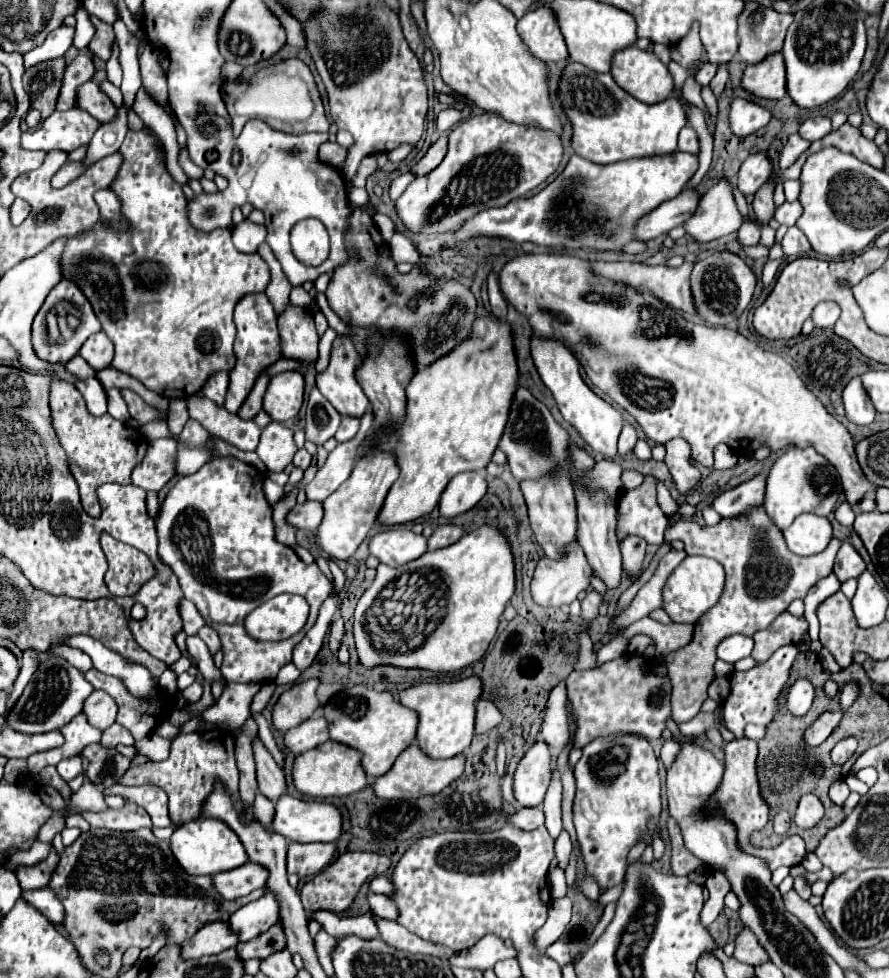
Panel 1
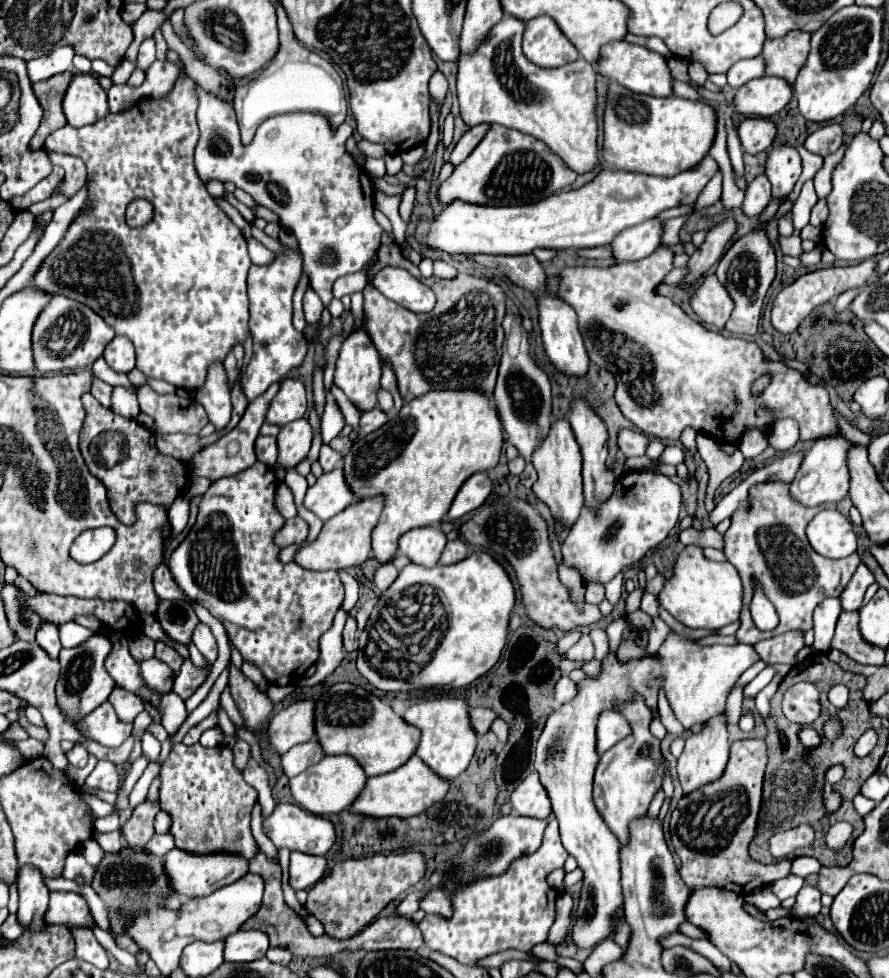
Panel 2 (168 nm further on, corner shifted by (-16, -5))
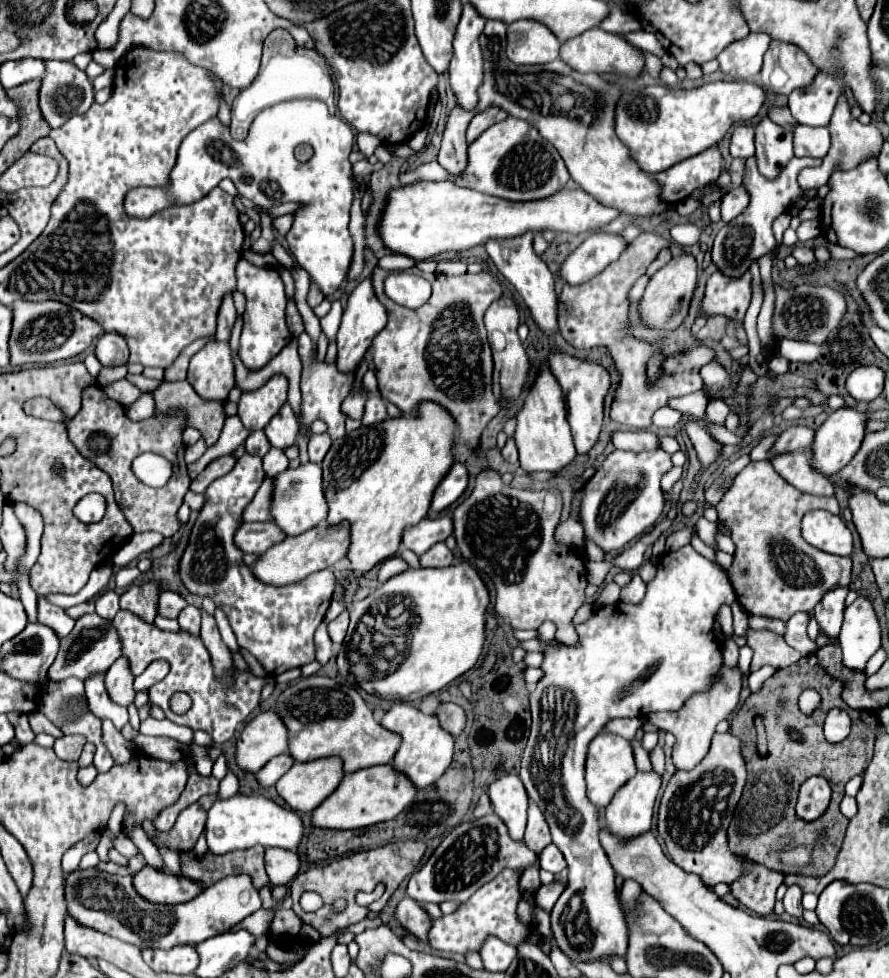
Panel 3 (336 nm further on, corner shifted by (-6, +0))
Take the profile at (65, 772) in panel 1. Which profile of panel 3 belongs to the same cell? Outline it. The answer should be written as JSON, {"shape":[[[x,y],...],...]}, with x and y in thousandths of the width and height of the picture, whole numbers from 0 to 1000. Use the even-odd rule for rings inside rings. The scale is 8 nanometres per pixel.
{"shape":[[[70,752],[61,760],[61,768],[70,778],[85,778],[97,760],[94,752]]]}

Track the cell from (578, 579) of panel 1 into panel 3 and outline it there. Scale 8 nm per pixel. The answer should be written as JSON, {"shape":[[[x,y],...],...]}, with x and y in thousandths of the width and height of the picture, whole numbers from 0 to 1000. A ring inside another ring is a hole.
{"shape":[[[691,459],[655,500],[650,527],[657,535],[659,551],[668,551],[679,563],[693,563],[733,539],[747,520],[742,490],[751,480],[756,480],[756,471],[749,461],[713,463]]]}

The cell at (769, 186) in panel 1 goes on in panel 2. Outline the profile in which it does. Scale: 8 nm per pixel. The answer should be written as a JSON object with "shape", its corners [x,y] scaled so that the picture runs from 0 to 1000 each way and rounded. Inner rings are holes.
{"shape":[[[891,149],[868,151],[862,164],[862,180],[868,188],[868,202],[875,204],[877,209],[884,207],[900,176],[902,176],[902,170],[900,170],[900,160],[895,151]]]}

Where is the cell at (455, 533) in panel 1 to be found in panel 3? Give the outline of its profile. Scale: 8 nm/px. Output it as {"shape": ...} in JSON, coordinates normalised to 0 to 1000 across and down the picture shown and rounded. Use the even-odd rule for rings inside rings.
{"shape":[[[493,555],[472,570],[472,580],[504,580],[508,578],[508,572],[508,563],[502,559],[502,555]]]}

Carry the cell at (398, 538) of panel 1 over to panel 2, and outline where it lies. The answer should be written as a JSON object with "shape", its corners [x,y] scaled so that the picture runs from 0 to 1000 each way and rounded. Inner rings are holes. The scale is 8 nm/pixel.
{"shape":[[[479,538],[479,540],[468,540],[457,544],[450,550],[448,562],[457,566],[466,577],[486,581],[493,577],[499,558],[502,558],[499,544],[488,538]]]}

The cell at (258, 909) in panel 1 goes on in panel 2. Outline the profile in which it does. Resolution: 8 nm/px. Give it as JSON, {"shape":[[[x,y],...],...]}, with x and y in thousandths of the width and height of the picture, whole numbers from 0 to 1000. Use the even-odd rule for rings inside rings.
{"shape":[[[270,951],[254,959],[252,982],[254,984],[283,984],[299,975],[304,959],[297,951]]]}

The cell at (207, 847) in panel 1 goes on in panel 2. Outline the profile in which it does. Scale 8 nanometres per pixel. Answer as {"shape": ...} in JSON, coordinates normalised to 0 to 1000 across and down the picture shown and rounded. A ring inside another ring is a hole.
{"shape":[[[196,867],[184,875],[184,888],[193,908],[200,914],[227,918],[272,898],[279,892],[279,879],[270,879],[270,875],[252,875],[252,871],[238,871],[238,875],[216,875],[214,871],[202,871],[202,867]]]}

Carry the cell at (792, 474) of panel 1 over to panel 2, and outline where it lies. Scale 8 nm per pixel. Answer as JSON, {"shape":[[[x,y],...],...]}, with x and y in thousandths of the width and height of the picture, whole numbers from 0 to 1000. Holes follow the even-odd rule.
{"shape":[[[949,446],[918,450],[913,458],[907,462],[902,476],[895,483],[895,489],[889,493],[889,507],[907,519],[918,519],[925,515],[945,515],[954,507],[956,485],[952,476],[952,464],[956,456],[958,454]]]}

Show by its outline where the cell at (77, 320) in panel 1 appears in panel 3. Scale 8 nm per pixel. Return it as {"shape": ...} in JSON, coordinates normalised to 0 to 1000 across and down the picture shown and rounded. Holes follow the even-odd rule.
{"shape":[[[20,308],[13,310],[13,340],[11,340],[11,373],[27,371],[58,371],[83,365],[101,355],[112,345],[115,334],[90,318],[65,308]]]}

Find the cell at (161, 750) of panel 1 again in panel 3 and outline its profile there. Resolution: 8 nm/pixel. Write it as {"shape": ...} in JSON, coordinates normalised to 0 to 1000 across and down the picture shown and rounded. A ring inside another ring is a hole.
{"shape":[[[133,625],[133,629],[128,631],[128,641],[133,643],[133,649],[135,649],[135,655],[137,655],[137,668],[144,672],[146,676],[146,684],[151,690],[157,690],[171,676],[175,674],[184,674],[191,678],[191,686],[189,690],[180,696],[180,698],[173,698],[169,704],[166,704],[166,711],[169,711],[169,719],[171,721],[178,721],[187,735],[191,735],[193,739],[198,741],[209,741],[209,743],[216,743],[216,745],[229,745],[234,747],[238,754],[241,754],[241,760],[243,762],[250,762],[254,760],[256,756],[261,756],[265,743],[270,739],[274,739],[274,735],[290,723],[292,719],[292,707],[295,707],[295,700],[297,700],[297,694],[295,692],[288,692],[283,686],[270,686],[270,684],[263,684],[263,694],[259,700],[252,700],[250,696],[243,694],[241,690],[241,682],[238,682],[238,674],[236,674],[236,668],[232,666],[232,660],[227,657],[225,649],[214,649],[211,645],[182,645],[178,643],[175,639],[171,637],[164,637],[162,633],[155,633],[155,629],[151,629],[148,625]],[[198,707],[209,707],[214,713],[216,713],[216,723],[209,731],[196,731],[189,717],[191,713],[198,709]]]}

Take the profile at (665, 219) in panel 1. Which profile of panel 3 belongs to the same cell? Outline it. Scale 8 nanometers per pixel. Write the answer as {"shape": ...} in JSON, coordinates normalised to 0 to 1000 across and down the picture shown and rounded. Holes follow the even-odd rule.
{"shape":[[[668,238],[634,265],[628,275],[628,283],[639,291],[659,289],[693,267],[702,253],[704,246],[697,240]]]}

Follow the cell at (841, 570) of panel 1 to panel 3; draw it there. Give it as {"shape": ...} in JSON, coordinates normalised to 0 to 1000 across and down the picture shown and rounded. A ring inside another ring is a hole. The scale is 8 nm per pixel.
{"shape":[[[940,600],[938,604],[929,606],[920,621],[916,621],[916,629],[922,641],[922,647],[927,647],[934,655],[943,653],[947,631],[949,631],[949,612],[954,608],[954,600]]]}

